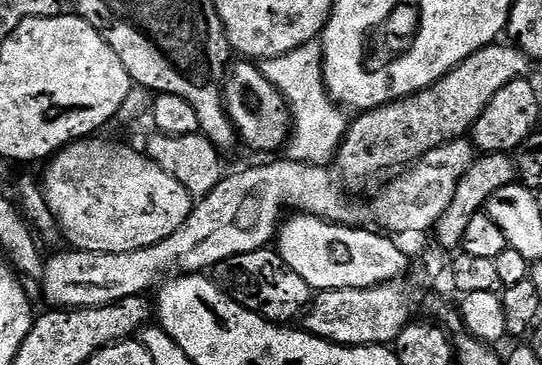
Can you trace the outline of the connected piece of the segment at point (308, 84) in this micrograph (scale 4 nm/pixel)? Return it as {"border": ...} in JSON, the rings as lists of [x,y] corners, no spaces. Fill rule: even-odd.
{"border":[[[313,42],[298,46],[298,50],[290,50],[290,54],[282,54],[273,60],[261,60],[258,67],[260,73],[284,95],[288,110],[292,113],[292,130],[286,145],[286,156],[289,160],[296,160],[299,164],[319,164],[328,166],[335,161],[340,144],[348,132],[350,123],[343,107],[337,106],[328,95],[328,88],[324,85],[324,50],[319,43]]]}

